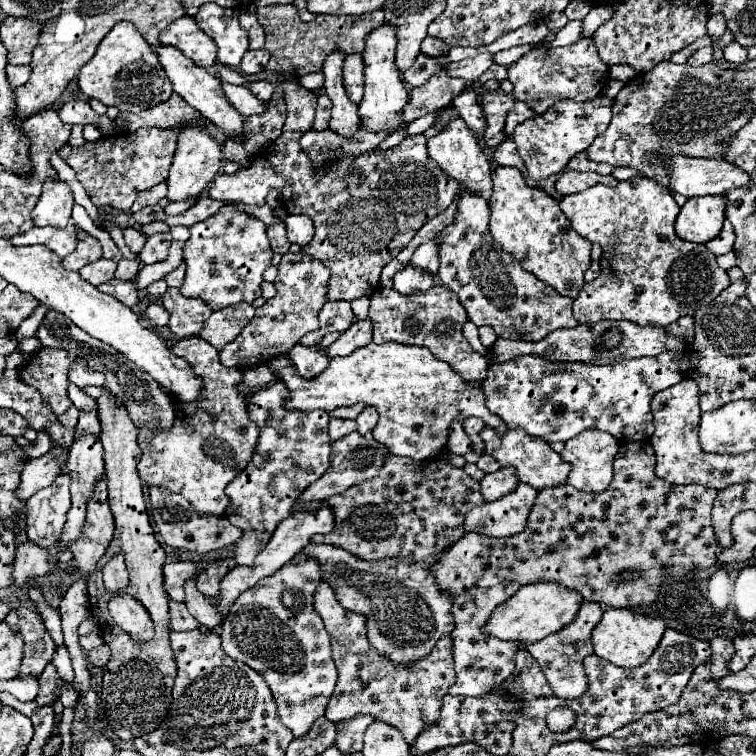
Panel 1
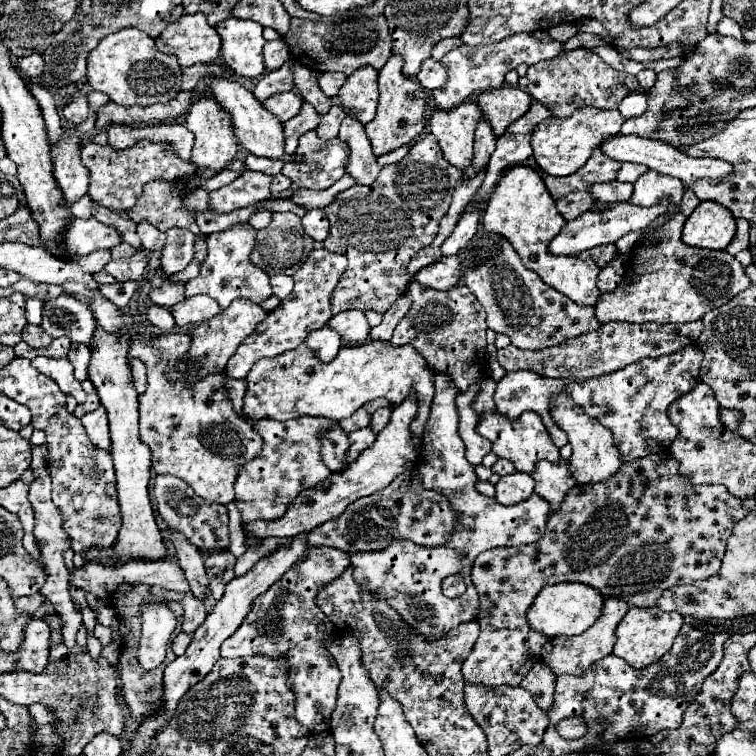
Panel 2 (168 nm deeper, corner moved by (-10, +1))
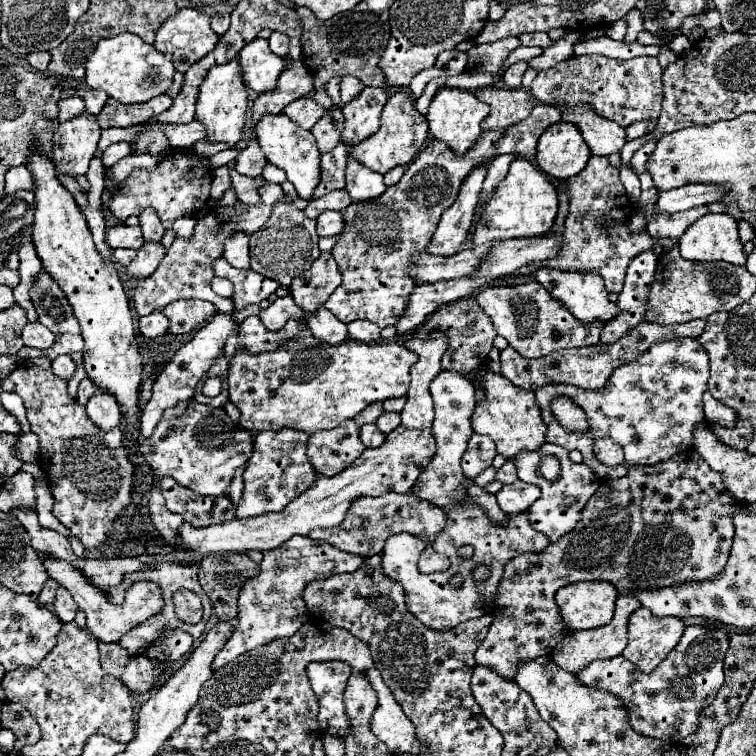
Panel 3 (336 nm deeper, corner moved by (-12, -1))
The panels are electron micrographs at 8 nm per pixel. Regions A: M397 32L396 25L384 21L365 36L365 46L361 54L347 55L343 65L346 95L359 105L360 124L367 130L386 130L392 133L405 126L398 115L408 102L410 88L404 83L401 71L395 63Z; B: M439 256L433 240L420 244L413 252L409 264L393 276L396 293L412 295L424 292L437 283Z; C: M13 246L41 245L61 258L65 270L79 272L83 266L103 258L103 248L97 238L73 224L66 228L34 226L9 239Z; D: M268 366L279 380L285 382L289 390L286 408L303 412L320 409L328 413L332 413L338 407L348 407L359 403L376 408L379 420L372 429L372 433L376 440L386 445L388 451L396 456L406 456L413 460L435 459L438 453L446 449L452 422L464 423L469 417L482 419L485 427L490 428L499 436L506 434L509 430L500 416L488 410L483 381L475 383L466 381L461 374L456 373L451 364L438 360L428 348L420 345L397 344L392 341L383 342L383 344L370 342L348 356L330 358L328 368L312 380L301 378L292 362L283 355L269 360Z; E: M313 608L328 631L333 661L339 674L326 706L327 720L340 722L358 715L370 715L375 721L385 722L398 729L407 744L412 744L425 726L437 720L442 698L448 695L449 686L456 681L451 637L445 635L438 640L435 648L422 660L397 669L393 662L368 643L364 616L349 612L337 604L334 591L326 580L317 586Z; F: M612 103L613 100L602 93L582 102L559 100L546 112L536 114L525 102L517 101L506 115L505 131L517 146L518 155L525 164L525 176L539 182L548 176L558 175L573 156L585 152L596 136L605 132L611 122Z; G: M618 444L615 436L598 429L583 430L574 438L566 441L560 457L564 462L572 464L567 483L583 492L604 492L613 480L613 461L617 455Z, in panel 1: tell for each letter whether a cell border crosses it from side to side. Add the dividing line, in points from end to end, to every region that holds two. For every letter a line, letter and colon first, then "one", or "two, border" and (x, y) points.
A: two, border (361, 54), (364, 65), (364, 83), (359, 104)
B: two, border (409, 262), (413, 267), (419, 267), (435, 278)
C: two, border (75, 226), (75, 247), (61, 258)
D: one
E: one
F: two, border (537, 115), (521, 121), (514, 128), (511, 136)
G: one

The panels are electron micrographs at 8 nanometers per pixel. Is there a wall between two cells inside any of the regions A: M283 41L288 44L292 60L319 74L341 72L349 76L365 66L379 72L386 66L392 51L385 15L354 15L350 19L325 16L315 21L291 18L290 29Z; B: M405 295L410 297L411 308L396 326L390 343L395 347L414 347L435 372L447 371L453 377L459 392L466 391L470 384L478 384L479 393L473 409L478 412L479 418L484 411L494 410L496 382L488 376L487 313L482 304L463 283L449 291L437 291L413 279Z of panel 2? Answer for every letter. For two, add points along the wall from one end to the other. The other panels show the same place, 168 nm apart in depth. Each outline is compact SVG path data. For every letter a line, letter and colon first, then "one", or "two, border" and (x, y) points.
A: one
B: one

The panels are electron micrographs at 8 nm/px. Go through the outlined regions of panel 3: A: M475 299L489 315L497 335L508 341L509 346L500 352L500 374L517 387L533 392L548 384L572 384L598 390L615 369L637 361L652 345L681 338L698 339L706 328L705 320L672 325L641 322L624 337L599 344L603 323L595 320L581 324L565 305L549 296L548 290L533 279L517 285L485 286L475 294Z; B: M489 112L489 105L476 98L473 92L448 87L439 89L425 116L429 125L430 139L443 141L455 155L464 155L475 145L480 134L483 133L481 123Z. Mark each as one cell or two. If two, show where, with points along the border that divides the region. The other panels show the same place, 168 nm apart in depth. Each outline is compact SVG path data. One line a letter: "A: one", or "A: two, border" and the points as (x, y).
A: two, border (598, 344), (568, 347), (536, 358), (528, 358), (511, 346), (508, 346)
B: one

